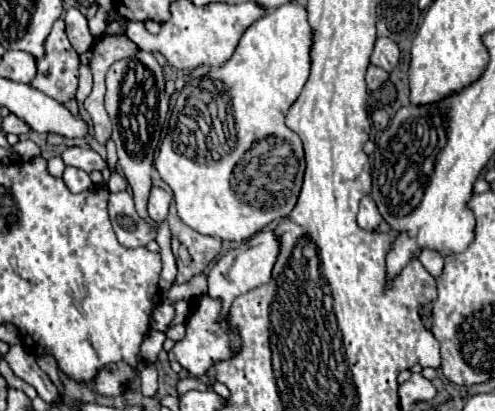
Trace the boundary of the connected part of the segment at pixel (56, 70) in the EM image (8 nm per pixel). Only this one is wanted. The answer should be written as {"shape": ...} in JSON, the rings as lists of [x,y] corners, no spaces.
{"shape":[[[58,18],[52,32],[44,40],[44,58],[38,60],[38,74],[30,82],[32,88],[48,92],[48,96],[62,96],[62,100],[76,98],[80,58],[64,34],[64,20]]]}

